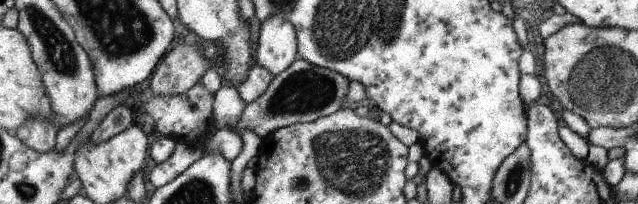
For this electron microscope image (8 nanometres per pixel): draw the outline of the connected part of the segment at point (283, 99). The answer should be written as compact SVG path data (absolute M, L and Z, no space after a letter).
M297 57L284 71L272 78L268 89L257 100L248 103L242 117L230 129L242 136L242 129L250 127L259 137L265 139L281 127L313 122L332 115L342 107L349 84L349 80L334 70L318 67L304 58Z

